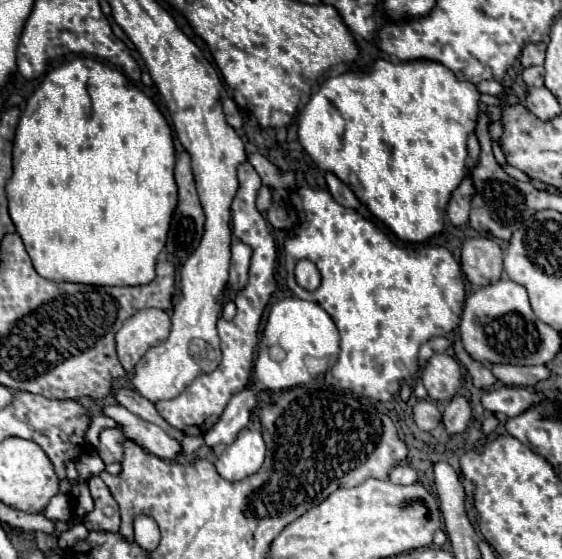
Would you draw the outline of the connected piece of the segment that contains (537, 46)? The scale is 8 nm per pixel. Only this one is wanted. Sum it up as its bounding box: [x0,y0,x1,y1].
[520,42,546,68]

